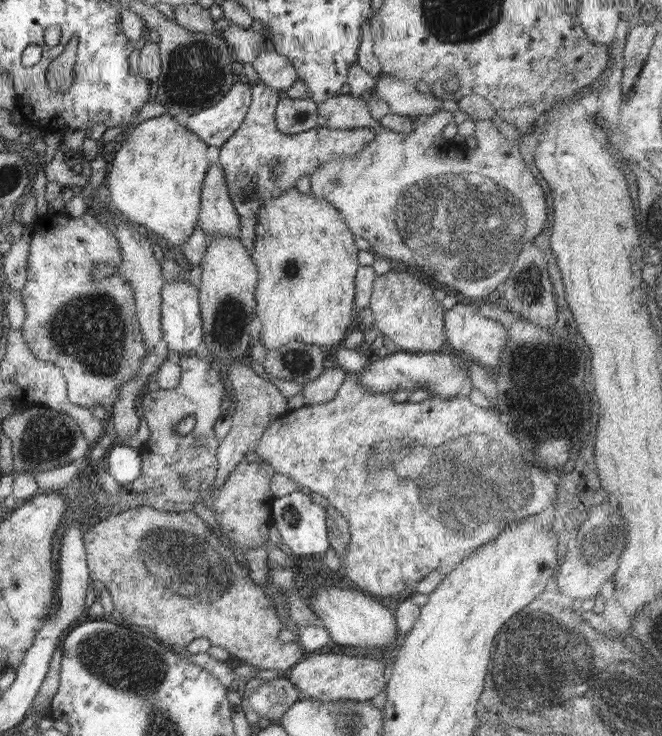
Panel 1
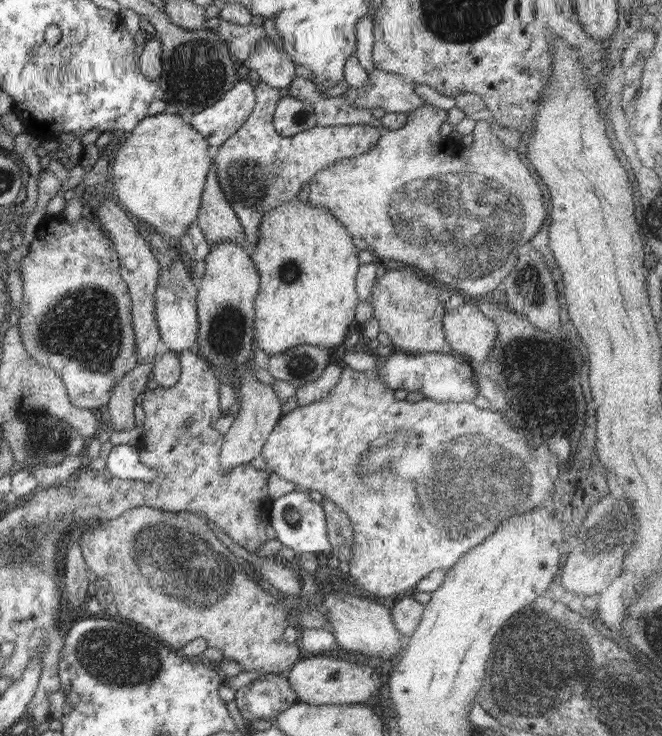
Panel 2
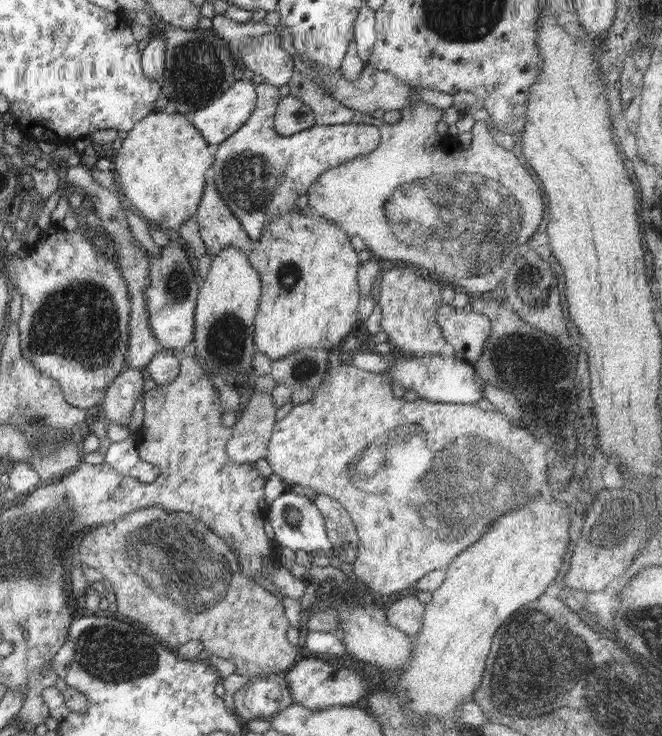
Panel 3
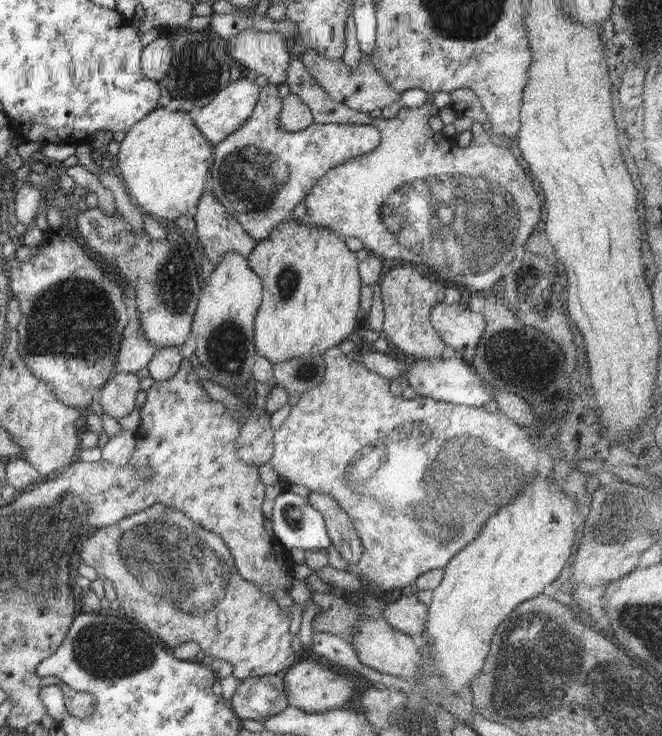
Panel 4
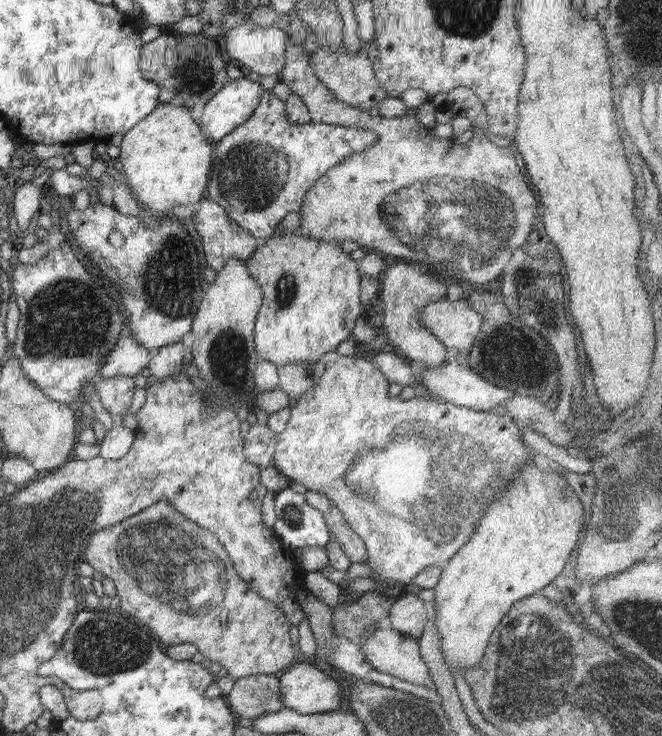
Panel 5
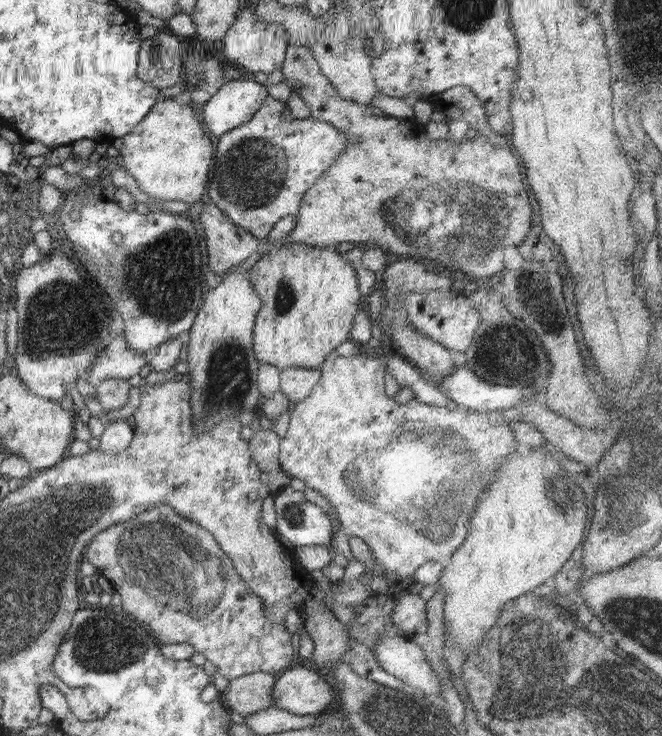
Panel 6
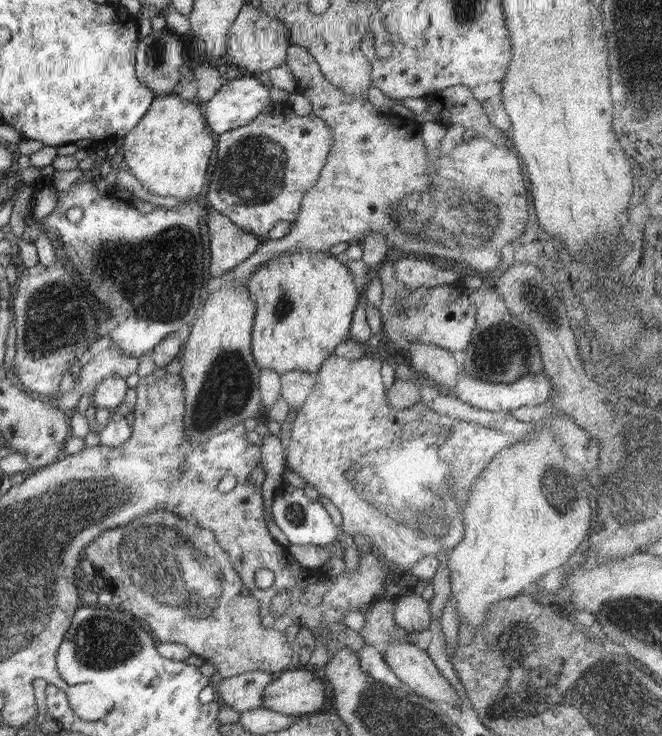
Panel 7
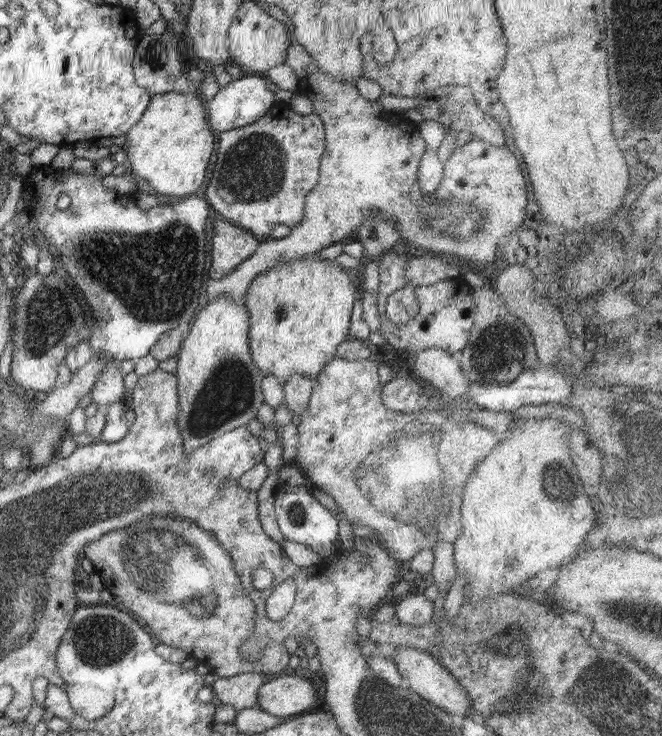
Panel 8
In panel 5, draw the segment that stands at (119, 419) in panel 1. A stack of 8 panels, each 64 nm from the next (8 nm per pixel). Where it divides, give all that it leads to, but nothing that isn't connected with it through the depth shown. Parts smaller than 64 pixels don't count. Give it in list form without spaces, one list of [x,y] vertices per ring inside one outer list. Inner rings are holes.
[[[118,375],[99,380],[95,384],[95,393],[100,396],[103,407],[119,419],[128,414],[135,387],[134,376]]]

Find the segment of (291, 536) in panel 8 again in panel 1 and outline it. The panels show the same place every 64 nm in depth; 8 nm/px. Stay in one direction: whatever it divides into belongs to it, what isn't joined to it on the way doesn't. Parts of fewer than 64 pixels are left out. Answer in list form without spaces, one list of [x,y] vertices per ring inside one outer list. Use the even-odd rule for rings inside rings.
[[[298,490],[274,499],[271,506],[272,526],[280,531],[282,545],[296,556],[316,555],[327,552],[331,547],[328,541],[326,526],[326,510],[321,505],[314,504],[307,491]]]

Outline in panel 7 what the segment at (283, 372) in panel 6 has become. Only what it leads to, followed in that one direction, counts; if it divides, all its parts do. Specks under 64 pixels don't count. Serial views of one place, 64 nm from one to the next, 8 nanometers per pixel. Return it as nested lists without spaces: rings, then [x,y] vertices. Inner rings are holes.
[[[292,370],[281,376],[280,397],[290,405],[293,412],[296,412],[305,403],[312,392],[317,379],[316,375],[316,372]]]

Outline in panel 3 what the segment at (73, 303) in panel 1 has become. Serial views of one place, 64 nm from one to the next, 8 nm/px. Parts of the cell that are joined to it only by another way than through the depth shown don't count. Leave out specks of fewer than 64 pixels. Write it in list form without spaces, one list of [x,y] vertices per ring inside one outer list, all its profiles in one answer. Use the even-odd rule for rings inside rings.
[[[51,223],[49,227],[41,230],[39,239],[29,247],[26,257],[11,256],[5,260],[5,267],[8,269],[6,276],[10,285],[13,288],[17,288],[22,295],[22,314],[17,324],[20,331],[22,356],[27,360],[31,368],[38,369],[44,376],[49,376],[59,382],[59,387],[66,402],[72,406],[88,409],[92,412],[94,412],[98,404],[101,404],[105,390],[110,386],[110,383],[127,368],[125,356],[127,355],[128,323],[131,314],[131,302],[126,295],[129,290],[126,281],[123,279],[117,256],[110,255],[108,250],[100,251],[94,248],[94,242],[92,242],[94,239],[94,235],[87,232],[81,225],[75,231],[68,231],[56,223]]]

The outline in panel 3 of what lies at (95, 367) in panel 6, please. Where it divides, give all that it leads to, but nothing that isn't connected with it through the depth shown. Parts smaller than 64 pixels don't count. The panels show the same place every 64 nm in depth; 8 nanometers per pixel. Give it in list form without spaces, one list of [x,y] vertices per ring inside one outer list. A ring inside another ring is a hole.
[[[81,163],[78,166],[69,166],[66,172],[66,182],[69,185],[78,186],[89,192],[93,196],[94,212],[100,217],[104,228],[110,234],[112,242],[117,244],[117,261],[123,274],[123,279],[126,281],[129,292],[132,294],[131,314],[128,323],[128,342],[127,355],[125,356],[125,364],[127,368],[143,368],[158,352],[158,339],[153,335],[148,322],[148,311],[146,311],[146,301],[144,296],[145,288],[149,283],[150,277],[149,260],[150,253],[142,245],[132,237],[126,215],[123,209],[122,196],[112,189],[102,187],[98,181],[90,174],[90,170]]]

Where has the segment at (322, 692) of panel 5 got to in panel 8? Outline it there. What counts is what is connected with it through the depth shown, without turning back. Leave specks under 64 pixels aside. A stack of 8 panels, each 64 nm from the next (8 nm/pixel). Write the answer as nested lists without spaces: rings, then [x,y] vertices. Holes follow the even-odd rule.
[[[306,672],[273,676],[257,692],[257,706],[272,716],[291,718],[318,706],[320,696]]]

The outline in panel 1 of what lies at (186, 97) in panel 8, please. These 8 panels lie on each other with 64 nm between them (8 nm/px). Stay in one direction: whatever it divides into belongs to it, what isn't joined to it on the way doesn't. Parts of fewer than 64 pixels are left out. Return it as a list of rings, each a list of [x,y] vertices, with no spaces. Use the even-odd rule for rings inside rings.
[[[170,113],[142,121],[121,145],[104,182],[109,190],[105,201],[128,221],[152,230],[166,245],[182,246],[196,228],[201,190],[212,164],[206,155],[209,146]]]

